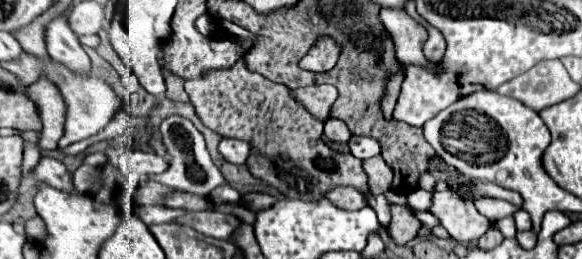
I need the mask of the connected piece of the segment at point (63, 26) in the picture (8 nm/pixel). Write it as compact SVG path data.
M63 16L47 26L47 52L53 62L63 64L75 74L91 72L91 60Z

